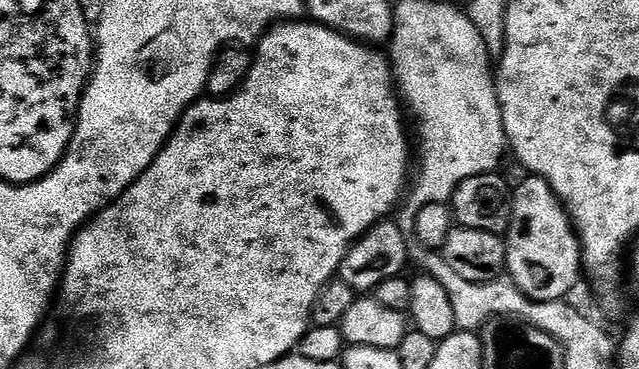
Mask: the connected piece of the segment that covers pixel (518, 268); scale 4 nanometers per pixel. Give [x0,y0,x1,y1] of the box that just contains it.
[505,176,583,301]

